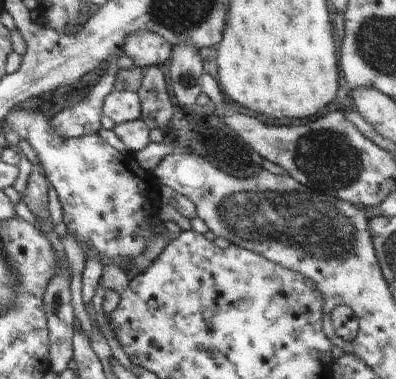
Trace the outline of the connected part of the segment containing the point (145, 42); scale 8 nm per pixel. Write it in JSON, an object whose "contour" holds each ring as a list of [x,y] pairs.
{"contour":[[[134,34],[124,38],[124,54],[134,62],[136,68],[158,66],[170,58],[172,46],[158,34]]]}

